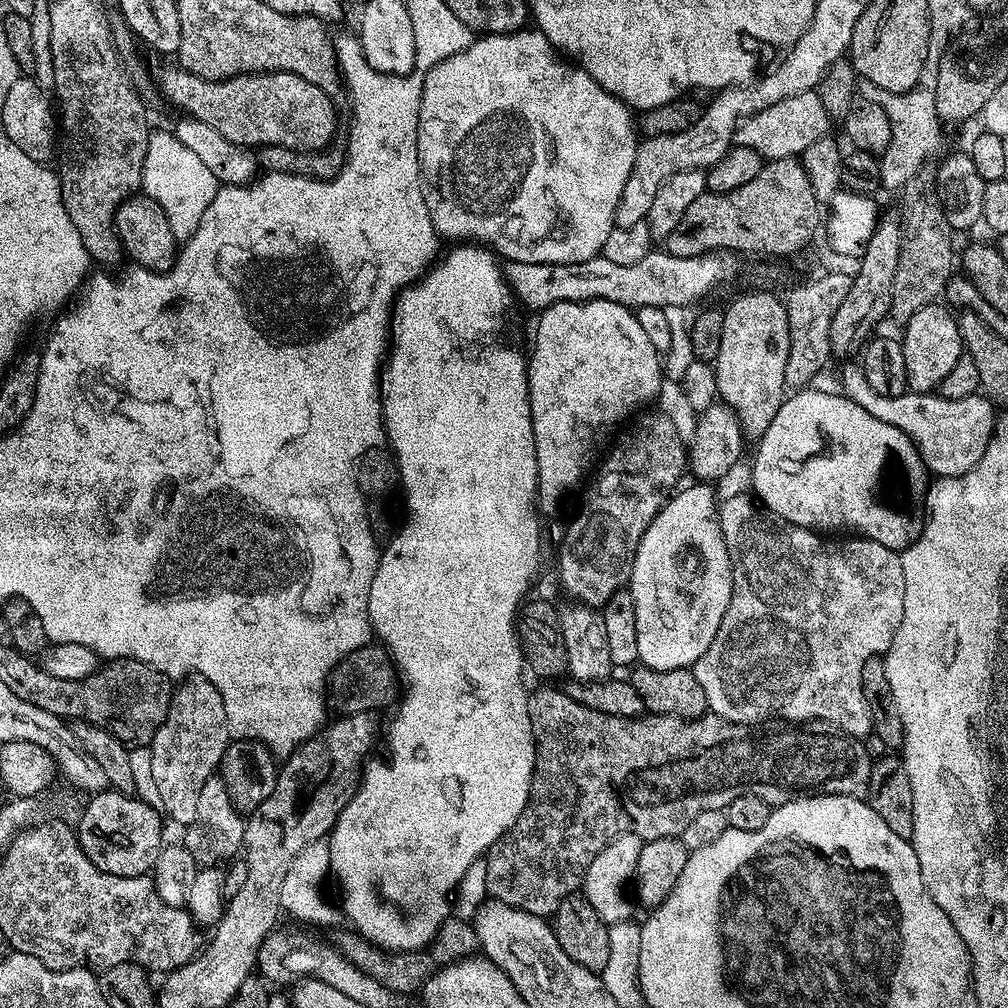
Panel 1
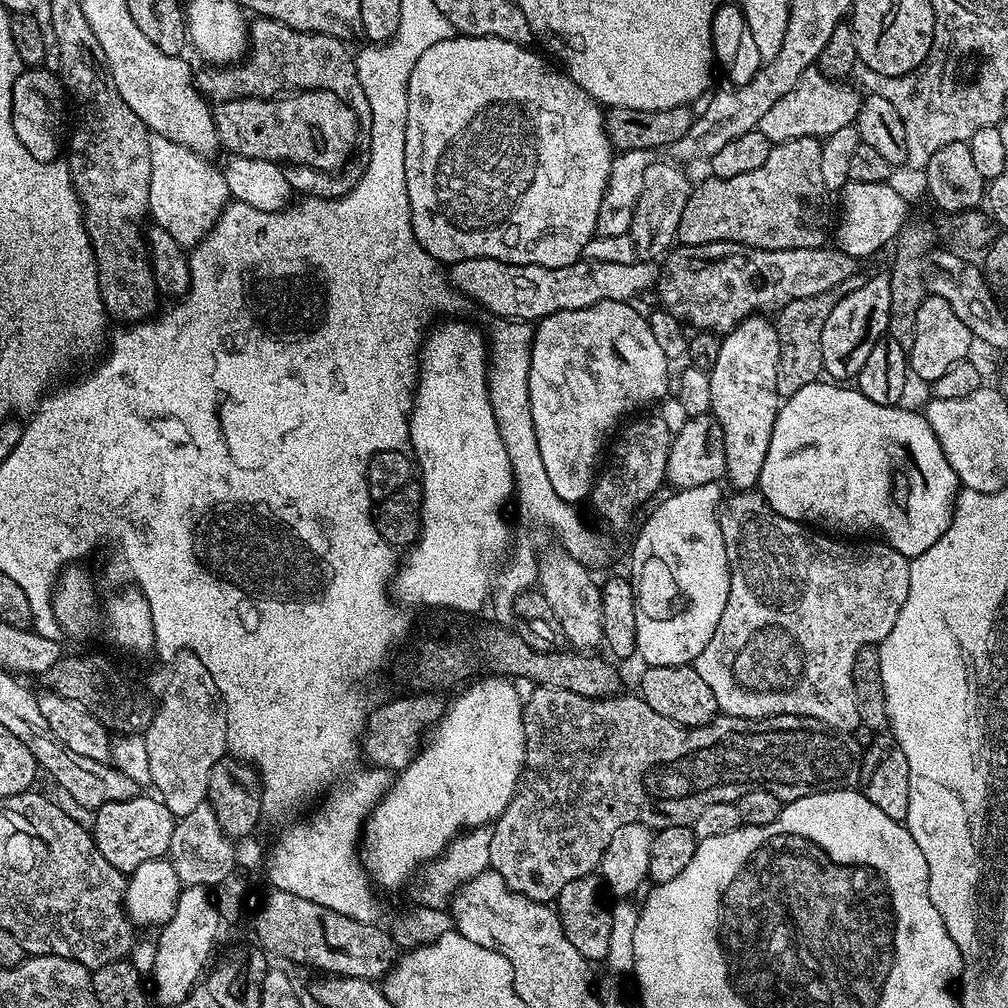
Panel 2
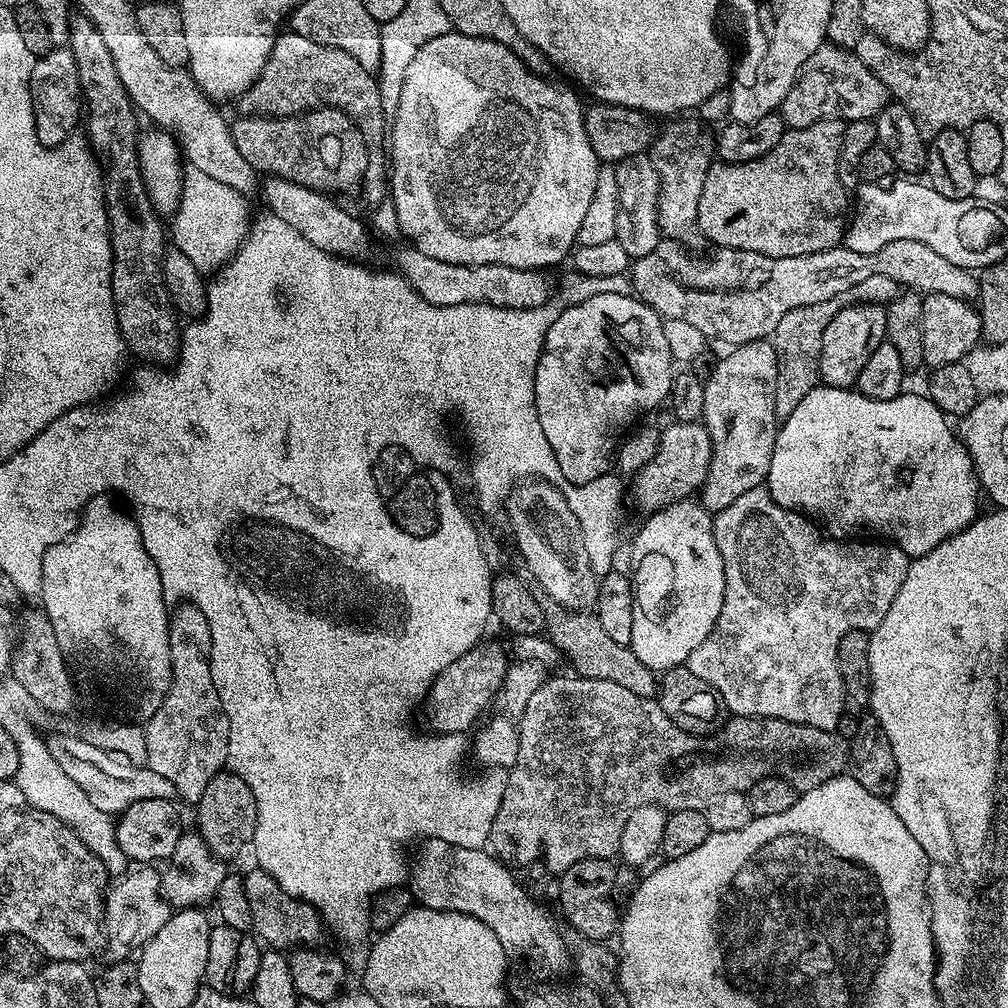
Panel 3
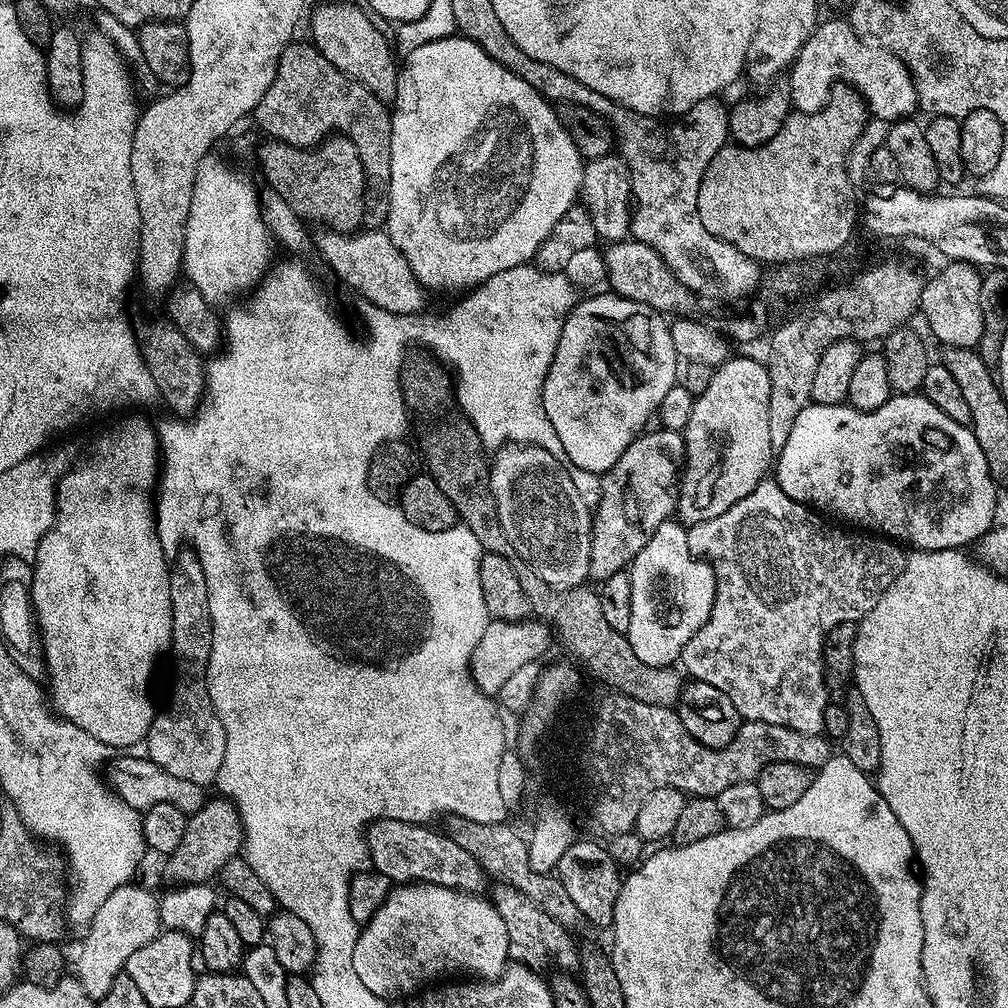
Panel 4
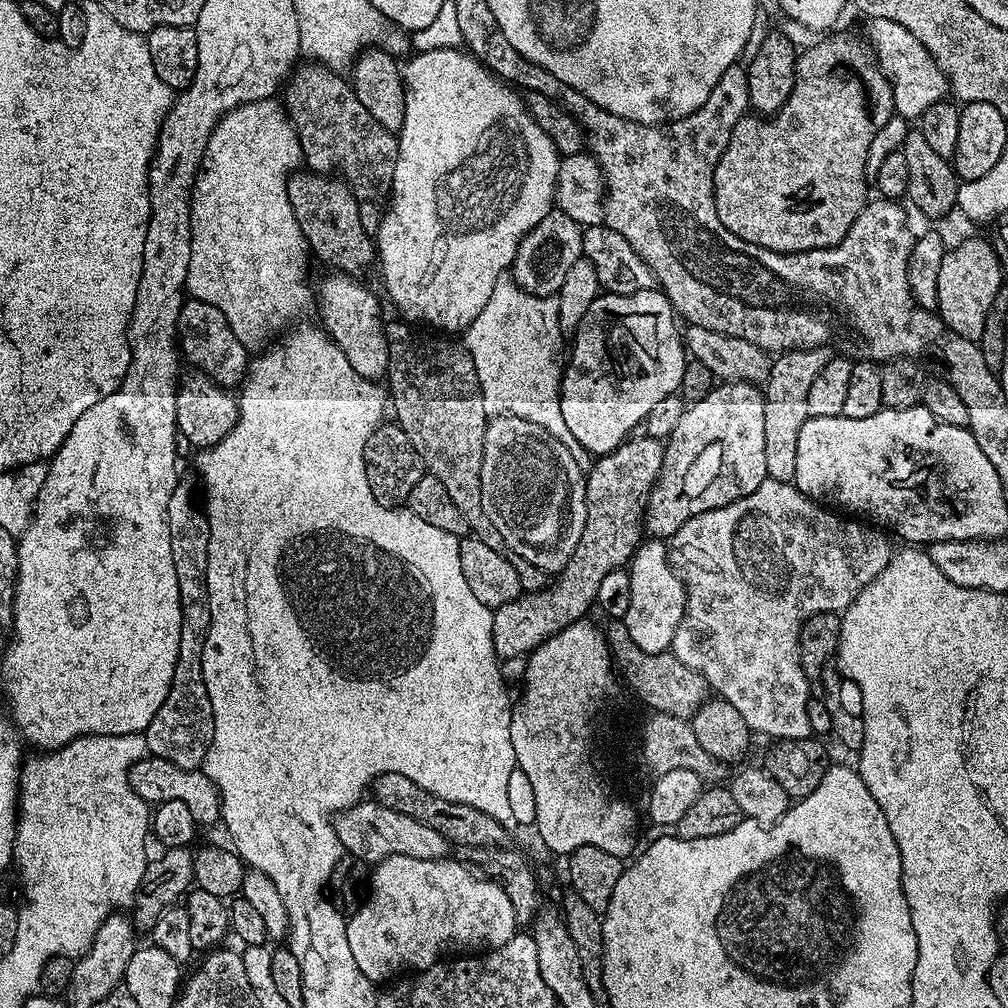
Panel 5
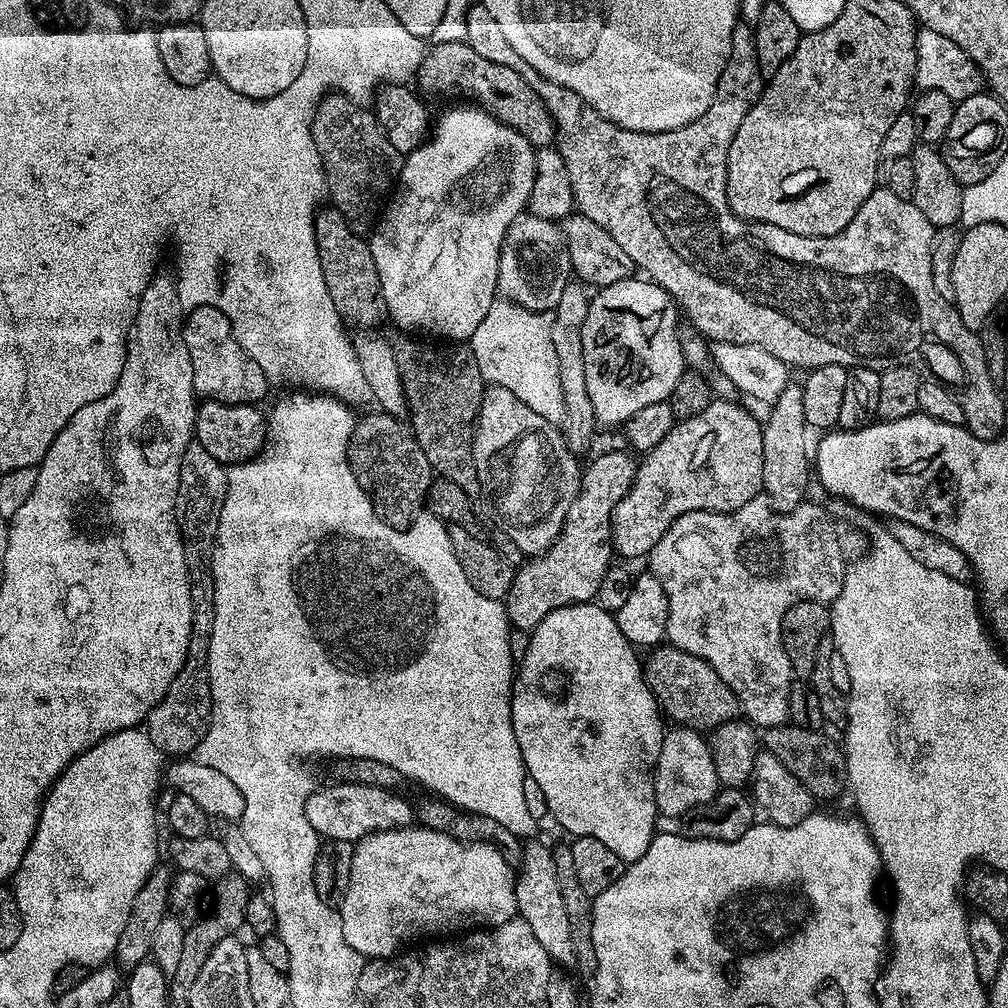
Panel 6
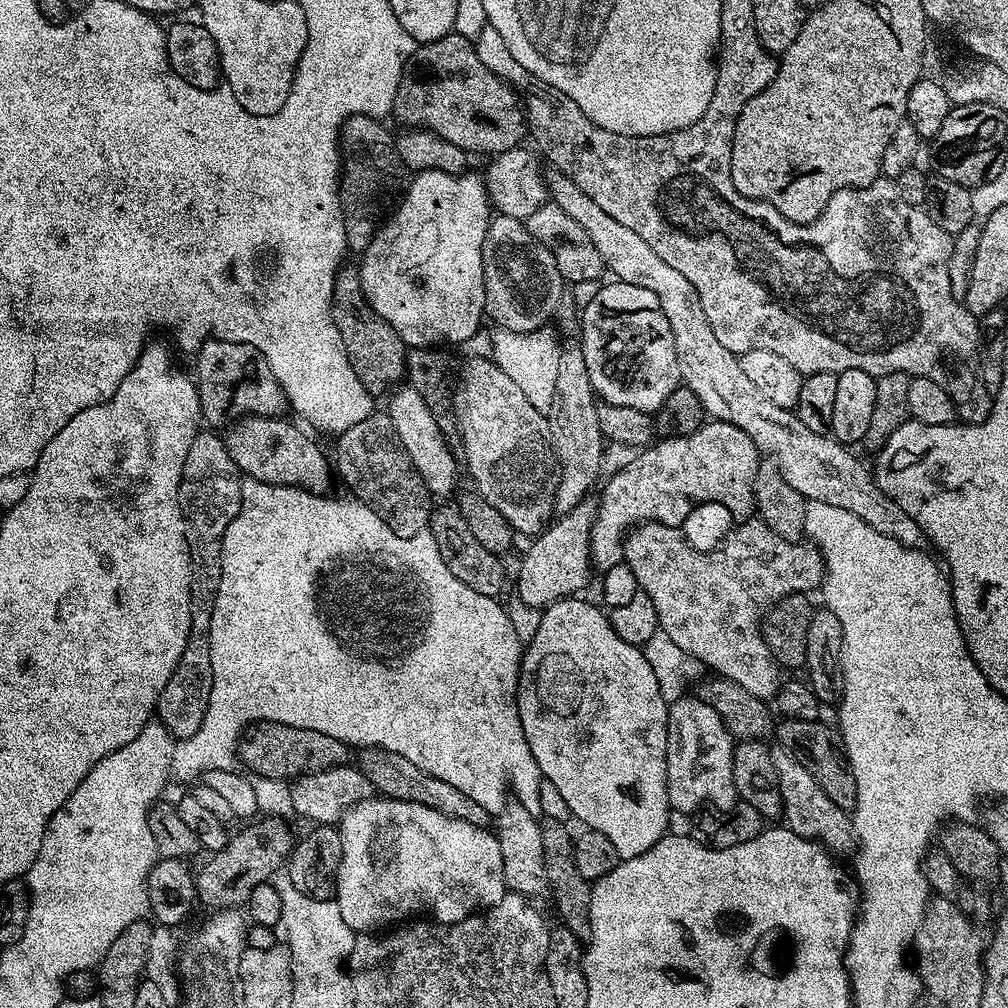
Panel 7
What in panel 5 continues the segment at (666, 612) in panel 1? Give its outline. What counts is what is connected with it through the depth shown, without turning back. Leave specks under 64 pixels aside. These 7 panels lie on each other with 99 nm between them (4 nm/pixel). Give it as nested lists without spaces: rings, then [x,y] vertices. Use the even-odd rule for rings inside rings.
[[[660,538],[645,539],[632,557],[628,573],[630,610],[626,610],[622,623],[626,626],[634,646],[638,646],[638,650],[646,654],[669,651],[688,605],[688,592],[668,559],[668,544]]]

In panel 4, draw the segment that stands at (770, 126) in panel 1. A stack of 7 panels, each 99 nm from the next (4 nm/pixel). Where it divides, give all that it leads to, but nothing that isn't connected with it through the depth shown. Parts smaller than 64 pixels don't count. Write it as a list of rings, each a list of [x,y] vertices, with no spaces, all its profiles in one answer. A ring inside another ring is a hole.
[[[847,19],[824,20],[817,23],[812,37],[792,63],[787,82],[792,87],[792,107],[797,112],[817,112],[828,104],[830,93],[839,80],[851,86],[864,98],[869,113],[875,119],[895,122],[908,118],[917,111],[918,97],[912,74],[895,52],[869,42],[861,36]]]

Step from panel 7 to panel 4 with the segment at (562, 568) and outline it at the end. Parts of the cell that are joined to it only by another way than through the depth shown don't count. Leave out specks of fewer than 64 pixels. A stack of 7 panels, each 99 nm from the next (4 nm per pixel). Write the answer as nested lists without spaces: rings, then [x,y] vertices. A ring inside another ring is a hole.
[[[657,427],[656,432],[645,430],[637,436],[630,446],[614,462],[609,472],[603,473],[598,480],[598,493],[596,504],[594,500],[594,515],[592,517],[592,545],[590,546],[590,566],[588,575],[593,581],[599,582],[610,578],[610,574],[618,574],[625,571],[631,565],[642,546],[650,542],[654,530],[662,526],[676,512],[676,498],[678,485],[682,475],[684,459],[684,438],[683,435],[669,428]],[[529,618],[526,620],[493,620],[489,619],[486,630],[482,630],[482,638],[478,642],[478,646],[474,646],[474,654],[472,661],[468,667],[468,671],[472,674],[472,681],[478,686],[478,690],[482,690],[488,696],[495,697],[497,692],[504,685],[505,681],[513,675],[513,673],[523,668],[535,665],[539,656],[544,656],[548,652],[548,647],[554,644],[554,632],[545,621],[539,618]]]

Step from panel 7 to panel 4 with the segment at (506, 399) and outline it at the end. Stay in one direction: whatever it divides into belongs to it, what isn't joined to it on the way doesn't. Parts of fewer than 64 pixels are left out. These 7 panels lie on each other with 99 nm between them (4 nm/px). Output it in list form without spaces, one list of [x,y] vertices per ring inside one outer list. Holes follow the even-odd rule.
[[[507,443],[495,449],[494,456],[496,461],[493,459],[490,464],[488,488],[497,507],[498,522],[502,530],[506,530],[506,538],[514,546],[517,557],[527,562],[547,584],[557,590],[581,587],[589,579],[593,517],[589,501],[588,504],[584,501],[586,496],[581,485],[572,481],[573,473],[557,456],[545,448],[537,448],[535,444]]]

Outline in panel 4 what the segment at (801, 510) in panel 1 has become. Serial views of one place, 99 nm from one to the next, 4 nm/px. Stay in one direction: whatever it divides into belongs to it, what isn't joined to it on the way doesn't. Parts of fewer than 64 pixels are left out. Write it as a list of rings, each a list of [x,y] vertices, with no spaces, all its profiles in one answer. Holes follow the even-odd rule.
[[[896,394],[878,410],[863,412],[853,408],[851,404],[813,404],[810,403],[798,414],[794,427],[790,430],[790,438],[786,438],[786,446],[778,449],[774,460],[774,479],[782,491],[794,498],[794,502],[806,504],[829,517],[837,516],[848,524],[857,524],[857,529],[867,530],[872,534],[879,534],[901,545],[912,546],[968,546],[980,539],[981,536],[994,527],[996,516],[996,486],[997,481],[984,466],[979,468],[956,468],[956,432],[957,425],[946,422],[942,410],[934,406],[934,402],[927,400],[922,394]]]

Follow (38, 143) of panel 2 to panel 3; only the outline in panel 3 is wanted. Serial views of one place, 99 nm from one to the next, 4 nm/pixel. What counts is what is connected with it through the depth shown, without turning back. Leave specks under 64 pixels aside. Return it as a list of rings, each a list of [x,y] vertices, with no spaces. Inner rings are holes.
[[[56,46],[50,54],[37,57],[28,83],[31,92],[36,137],[45,148],[54,148],[71,137],[79,116],[82,116],[83,92],[78,82],[77,62],[71,48]]]

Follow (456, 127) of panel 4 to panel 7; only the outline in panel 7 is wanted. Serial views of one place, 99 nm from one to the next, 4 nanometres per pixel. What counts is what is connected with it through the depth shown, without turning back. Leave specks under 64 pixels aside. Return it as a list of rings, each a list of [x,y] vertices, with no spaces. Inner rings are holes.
[[[425,168],[422,172],[417,172],[411,177],[410,183],[407,185],[406,191],[403,193],[402,199],[395,205],[394,211],[381,223],[379,230],[376,231],[376,236],[370,242],[370,246],[362,255],[359,257],[360,264],[358,263],[358,275],[360,277],[360,292],[364,295],[364,303],[368,307],[373,308],[382,317],[387,324],[395,330],[400,337],[404,339],[405,345],[409,349],[411,348],[432,348],[433,346],[444,346],[442,344],[449,340],[450,343],[456,344],[456,346],[462,346],[466,342],[466,338],[474,338],[476,332],[481,331],[482,325],[485,323],[486,313],[484,311],[484,303],[486,302],[486,286],[484,285],[484,263],[482,262],[482,242],[486,238],[488,233],[488,225],[494,215],[493,209],[490,207],[489,202],[489,191],[486,187],[486,180],[483,175],[480,176],[476,172],[468,172],[469,170],[461,171],[459,174],[454,172],[443,172],[440,168]]]

